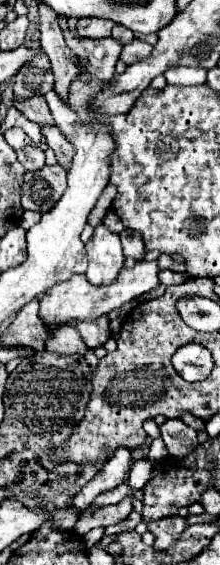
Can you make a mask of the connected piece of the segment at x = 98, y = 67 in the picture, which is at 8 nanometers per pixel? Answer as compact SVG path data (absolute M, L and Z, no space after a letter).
M69 30L65 32L66 44L83 62L87 72L91 72L99 80L111 80L115 74L115 64L119 60L119 52L123 44L115 38L79 38Z

